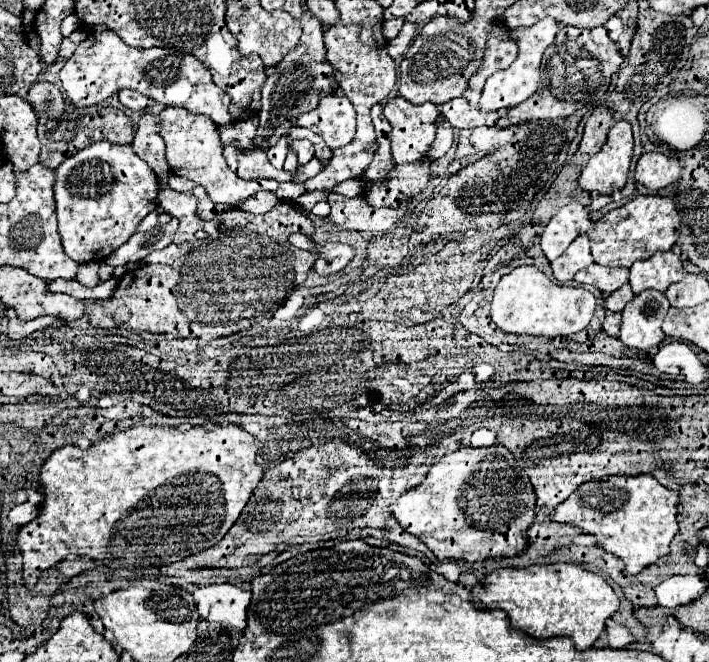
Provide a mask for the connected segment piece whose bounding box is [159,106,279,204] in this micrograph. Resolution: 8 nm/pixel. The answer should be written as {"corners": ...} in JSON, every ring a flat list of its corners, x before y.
{"corners":[[167,106,159,114,159,126,161,126,159,134,167,144,167,162,171,166,171,172,201,184,213,202,239,204,245,198,249,198,261,190,267,190,267,192,277,190,277,186,279,186,277,180,267,180,267,178,243,180,233,170,229,170,229,166,223,158,223,144,219,140,217,124,209,116,191,114,183,108,177,108,177,106]]}

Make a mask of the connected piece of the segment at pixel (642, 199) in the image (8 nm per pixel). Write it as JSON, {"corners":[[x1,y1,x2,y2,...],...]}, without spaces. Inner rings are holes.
{"corners":[[637,196,635,200,597,220,589,228,587,236,591,240,591,254,597,264,631,268,631,264,637,260,647,260,655,252,667,252,673,248,679,236,679,214,671,198]]}

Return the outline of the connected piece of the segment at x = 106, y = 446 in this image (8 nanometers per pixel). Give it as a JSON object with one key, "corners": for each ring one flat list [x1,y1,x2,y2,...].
{"corners":[[227,424,227,426,215,426,213,430,205,428,205,426,191,426,189,430,181,432,177,428,161,428,161,426,133,426,125,432,119,432,111,438,103,438,95,444,91,444,87,450,81,450,77,446,63,446,59,450,55,450,51,454,51,458,43,464,41,468,41,490,43,490,43,504,41,504,41,514,25,524,19,530,17,536,17,544,23,552,23,578,25,584,29,588,33,588,37,584,37,578,43,570,55,566,57,562,65,560,69,554,77,554,77,556,89,556,93,560,101,560,105,566,109,566,111,570,117,568,145,568,145,566,165,566,165,564,173,564,179,562,187,556,193,556,201,550,207,550,211,546,215,546,227,532,229,528,237,522,239,514,243,512,245,504,251,498,251,492,257,488,259,480,263,478,263,468,257,464,255,460,257,456,257,446,255,446,255,438,245,432,241,426,235,424]]}

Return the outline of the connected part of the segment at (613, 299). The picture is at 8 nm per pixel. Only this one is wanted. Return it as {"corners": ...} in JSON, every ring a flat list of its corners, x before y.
{"corners":[[625,284,625,286,621,286,617,292,613,292,613,294,607,296,607,300,605,300,605,308,607,308,609,312,621,312,621,310,625,308,625,304,627,304,633,296,635,296,635,294,633,294,631,286]]}

